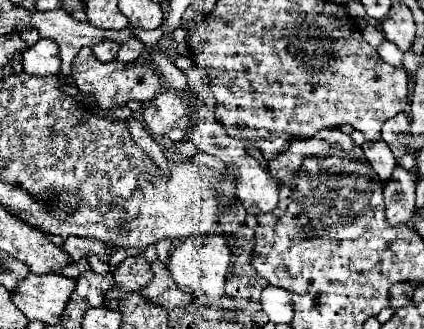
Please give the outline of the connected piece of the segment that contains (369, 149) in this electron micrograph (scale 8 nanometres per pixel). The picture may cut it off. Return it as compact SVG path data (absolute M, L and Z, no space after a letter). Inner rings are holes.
M377 140L375 144L363 142L361 148L363 148L367 160L371 162L371 166L375 168L377 176L379 176L383 182L387 182L387 180L391 178L391 170L393 170L393 166L395 166L397 160L395 160L393 152L389 150L389 146L385 144L385 140Z

